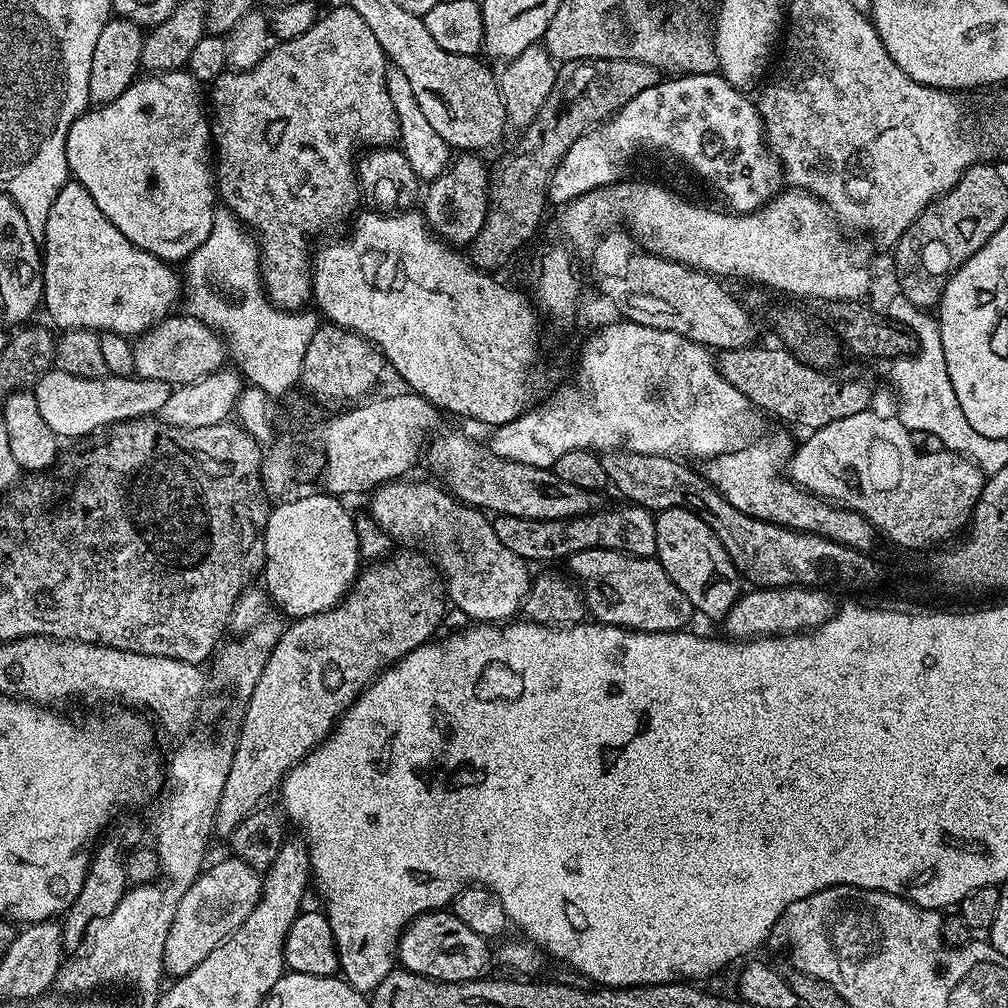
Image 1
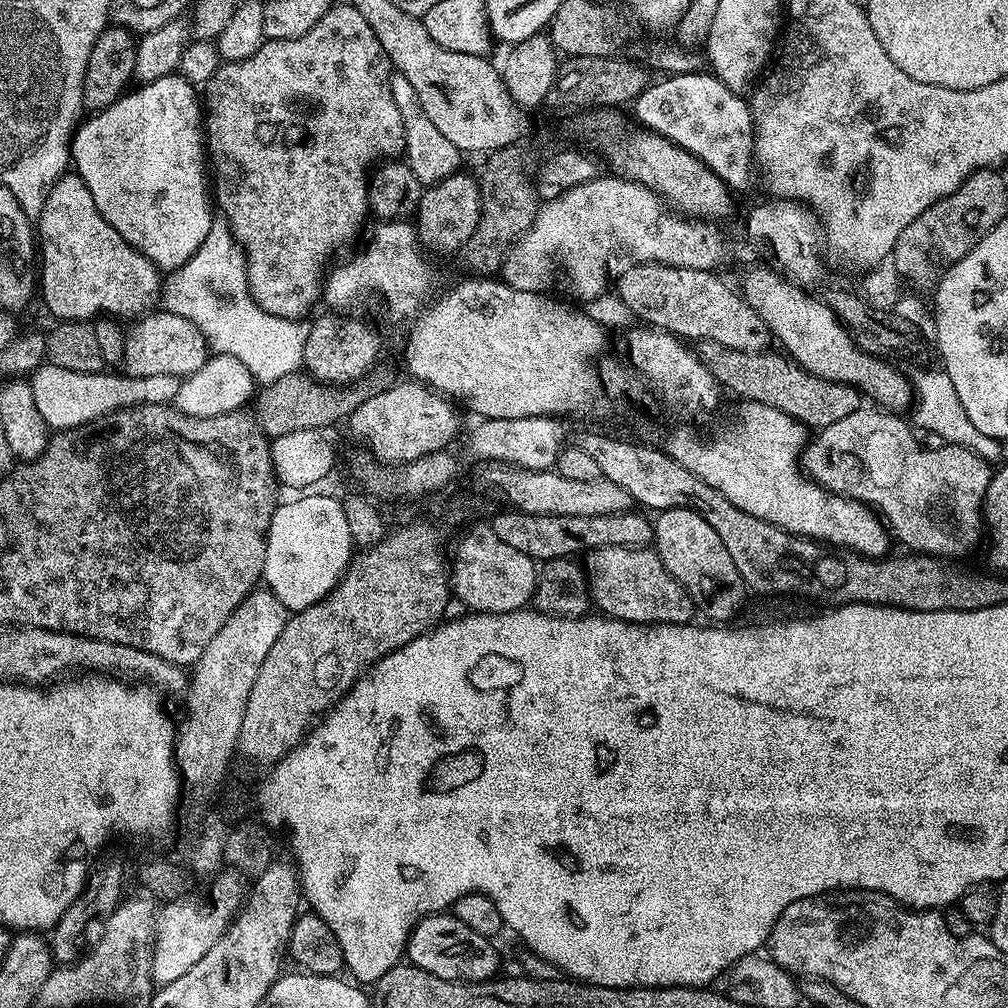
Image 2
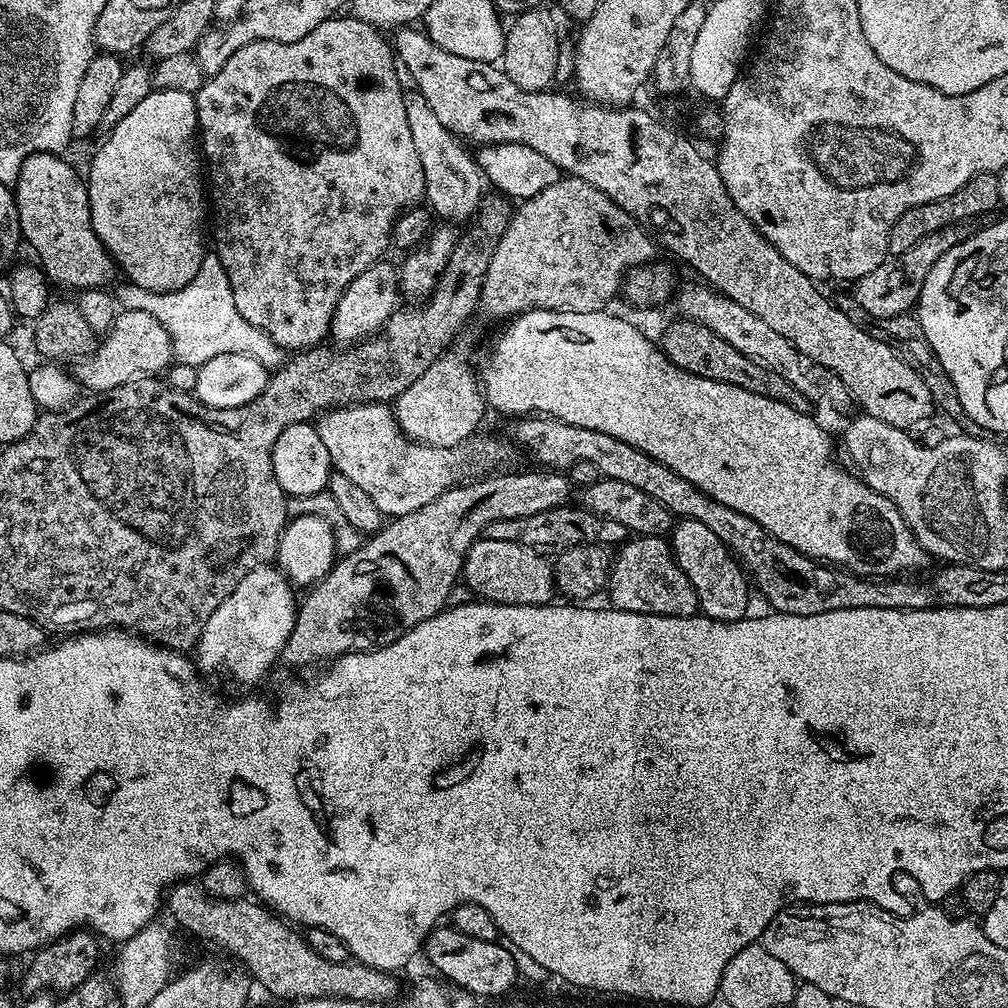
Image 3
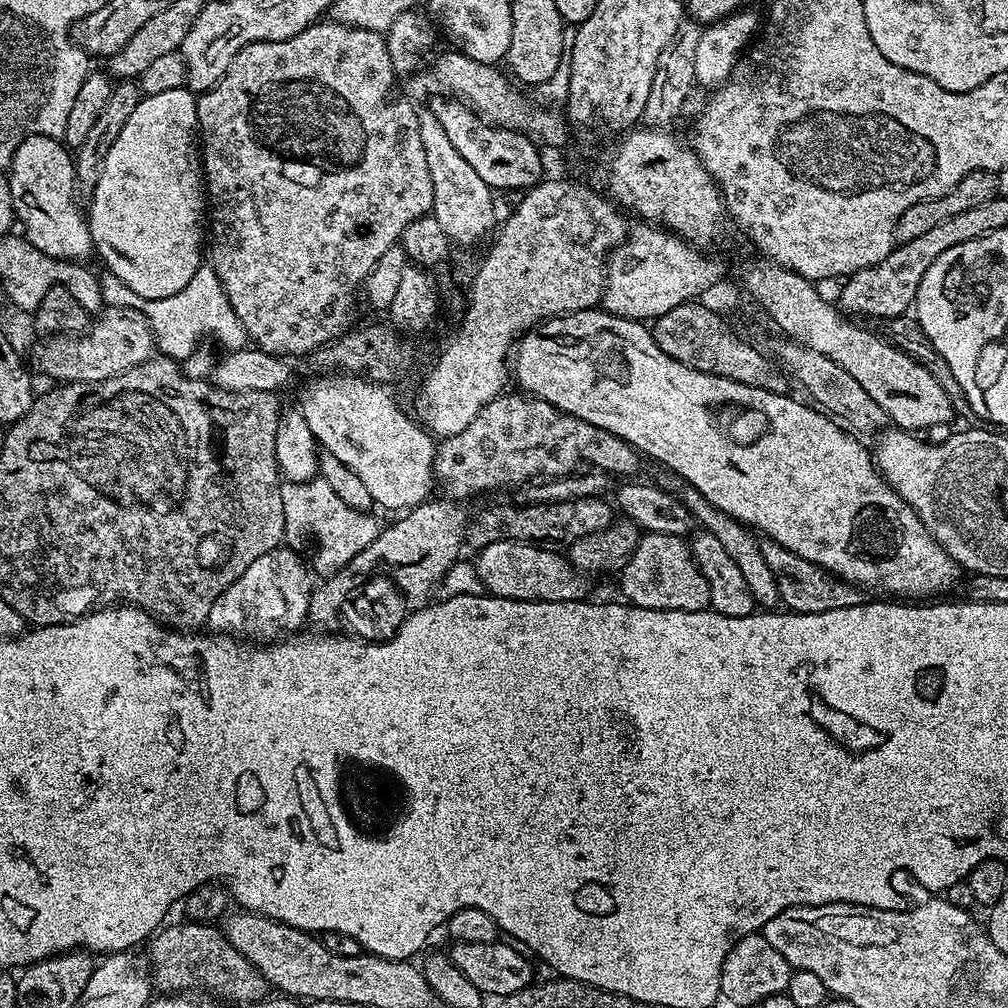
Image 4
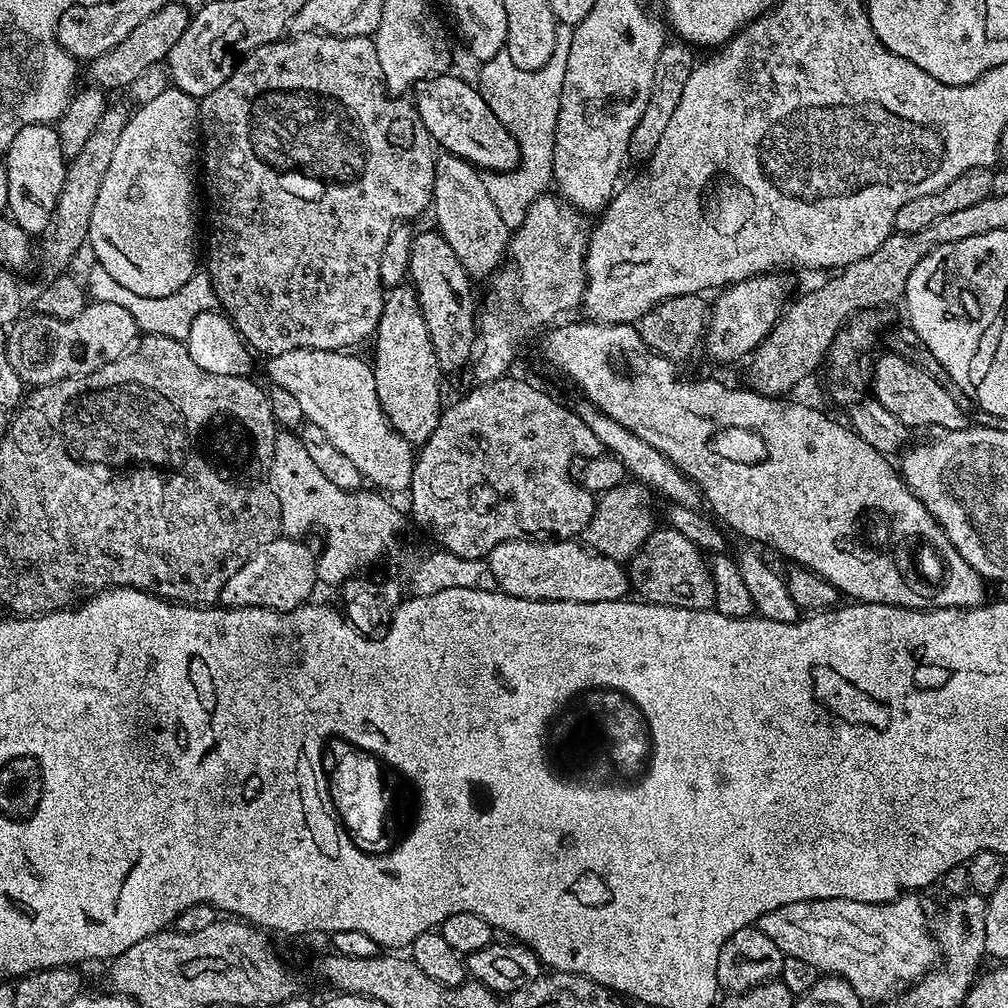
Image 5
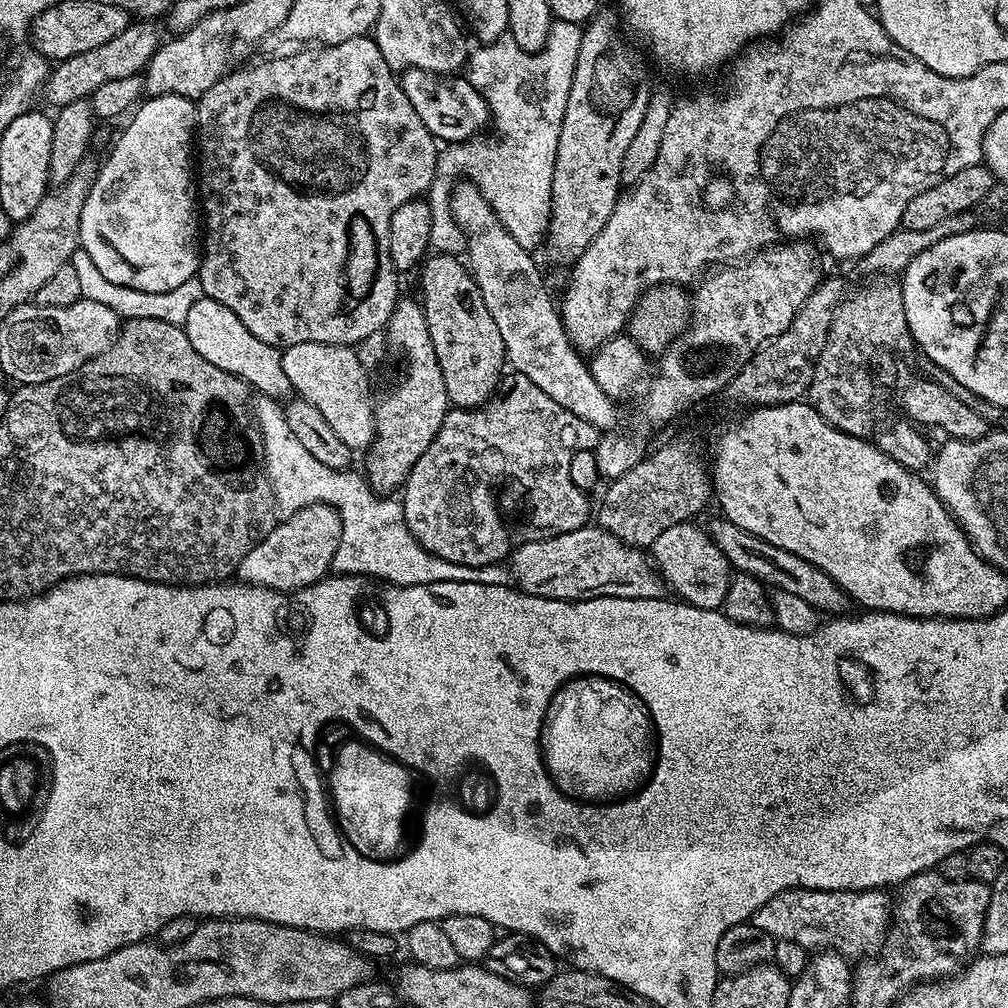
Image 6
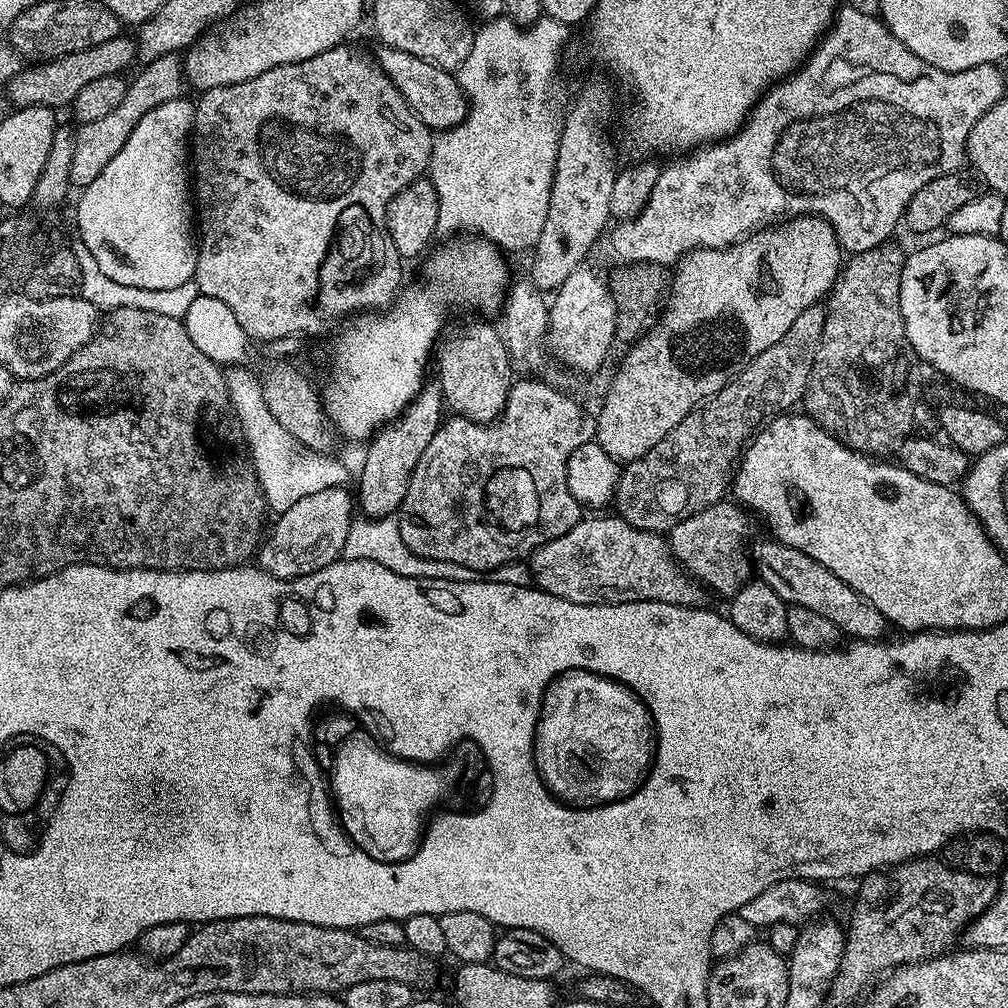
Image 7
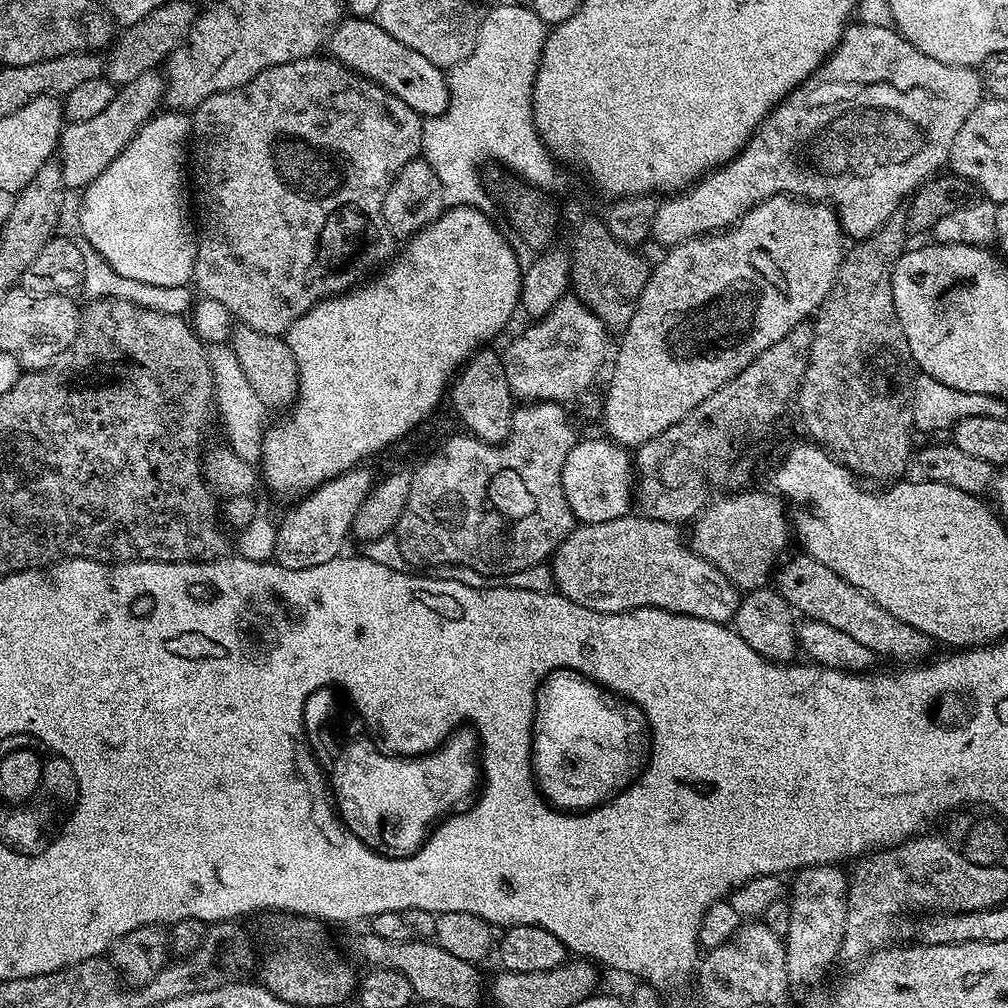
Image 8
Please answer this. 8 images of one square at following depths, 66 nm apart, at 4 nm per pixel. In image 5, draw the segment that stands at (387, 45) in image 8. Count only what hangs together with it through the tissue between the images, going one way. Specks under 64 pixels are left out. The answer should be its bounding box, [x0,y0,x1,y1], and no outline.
[414,75,520,173]

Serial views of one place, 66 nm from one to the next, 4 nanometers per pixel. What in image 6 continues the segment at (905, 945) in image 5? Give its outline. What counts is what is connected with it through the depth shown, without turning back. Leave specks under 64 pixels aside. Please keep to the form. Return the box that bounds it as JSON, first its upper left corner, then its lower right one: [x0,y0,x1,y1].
[750,888,890,958]

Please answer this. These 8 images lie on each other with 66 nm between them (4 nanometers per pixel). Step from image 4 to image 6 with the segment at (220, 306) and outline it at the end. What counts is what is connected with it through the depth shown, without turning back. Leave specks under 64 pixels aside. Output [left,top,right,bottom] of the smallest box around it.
[70,250,202,325]

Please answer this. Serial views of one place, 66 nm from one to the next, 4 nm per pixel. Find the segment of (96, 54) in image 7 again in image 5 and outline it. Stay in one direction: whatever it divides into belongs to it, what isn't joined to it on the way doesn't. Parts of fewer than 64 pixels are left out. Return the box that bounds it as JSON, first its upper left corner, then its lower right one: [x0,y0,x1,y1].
[87,3,189,90]

